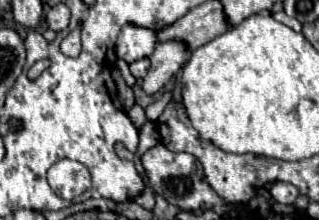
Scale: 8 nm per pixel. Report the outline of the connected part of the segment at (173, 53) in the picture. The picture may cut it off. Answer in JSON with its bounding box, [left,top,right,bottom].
[143,39,189,95]

